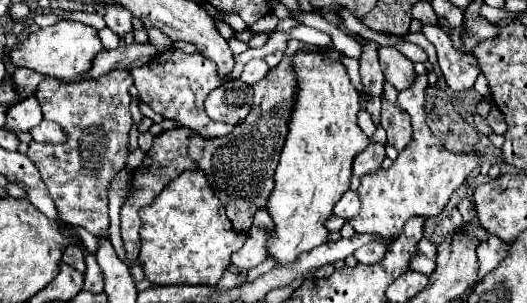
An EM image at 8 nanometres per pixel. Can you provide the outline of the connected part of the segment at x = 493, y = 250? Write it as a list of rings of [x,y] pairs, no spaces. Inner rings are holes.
[[[491,236],[479,244],[477,248],[477,258],[479,258],[479,280],[491,272],[499,262],[501,258],[507,256],[507,250],[509,250],[509,244],[507,242],[501,242],[497,236]]]

